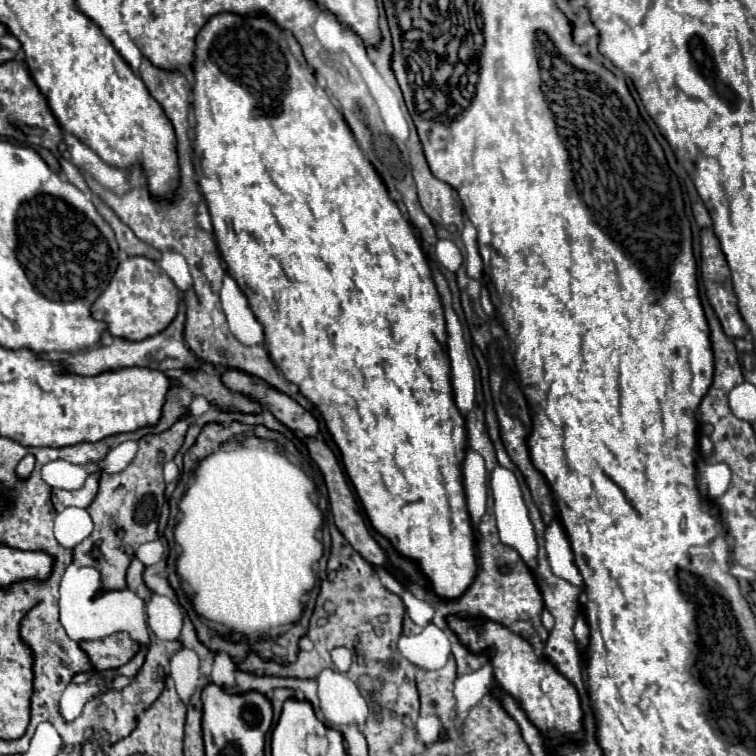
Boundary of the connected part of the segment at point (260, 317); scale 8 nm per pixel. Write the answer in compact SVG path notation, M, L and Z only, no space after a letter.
M224 12L210 18L196 38L196 60L192 70L196 78L192 110L196 118L194 168L198 186L206 200L214 236L228 266L228 274L236 280L238 288L248 298L256 320L264 328L264 346L268 348L270 360L284 374L284 378L294 382L300 392L320 410L326 428L332 434L332 440L340 448L346 474L356 488L356 494L366 510L372 528L388 538L400 556L414 560L420 566L420 572L426 580L430 580L430 588L438 598L458 600L470 588L478 572L474 528L470 522L462 484L466 428L464 418L454 404L454 394L450 392L450 356L446 352L448 336L442 300L436 290L426 256L410 228L410 222L402 216L400 208L388 196L386 186L358 148L350 128L346 126L340 110L330 100L328 92L316 82L316 76L308 68L296 38L288 30L278 28L268 16L248 18Z

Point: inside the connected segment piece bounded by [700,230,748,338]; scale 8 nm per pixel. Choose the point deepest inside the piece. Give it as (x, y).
(715, 272)

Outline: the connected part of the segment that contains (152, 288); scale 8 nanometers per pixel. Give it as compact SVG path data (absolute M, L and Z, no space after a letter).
M132 256L118 266L108 288L94 302L92 316L106 322L112 336L144 340L162 332L162 328L166 328L174 320L178 306L180 290L176 288L174 280L154 260L146 256Z

